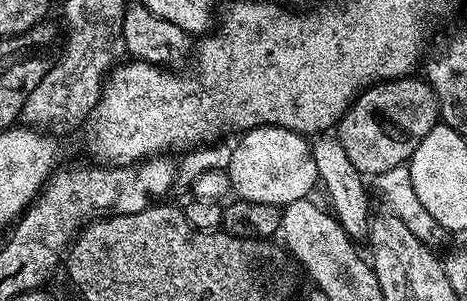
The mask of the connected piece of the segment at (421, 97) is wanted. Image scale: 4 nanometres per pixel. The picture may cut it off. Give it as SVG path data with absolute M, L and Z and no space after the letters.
M415 75L404 76L401 80L386 80L364 89L352 105L344 111L344 117L335 125L334 135L346 150L347 157L354 162L356 170L365 178L379 178L394 166L405 166L415 152L420 151L422 138L430 134L441 123L439 100L427 79L416 80Z

